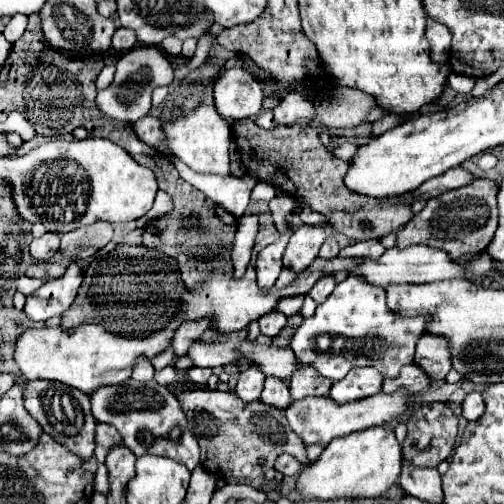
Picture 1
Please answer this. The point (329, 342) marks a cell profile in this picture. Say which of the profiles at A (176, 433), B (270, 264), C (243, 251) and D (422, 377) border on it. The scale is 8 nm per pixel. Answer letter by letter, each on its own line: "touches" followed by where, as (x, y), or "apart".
A: apart
B: apart
C: apart
D: touches (396, 376)

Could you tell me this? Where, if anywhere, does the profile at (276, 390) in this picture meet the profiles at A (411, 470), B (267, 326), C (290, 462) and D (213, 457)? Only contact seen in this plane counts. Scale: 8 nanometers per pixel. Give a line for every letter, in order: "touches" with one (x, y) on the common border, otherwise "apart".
A: apart
B: apart
C: apart
D: touches (271, 404)

